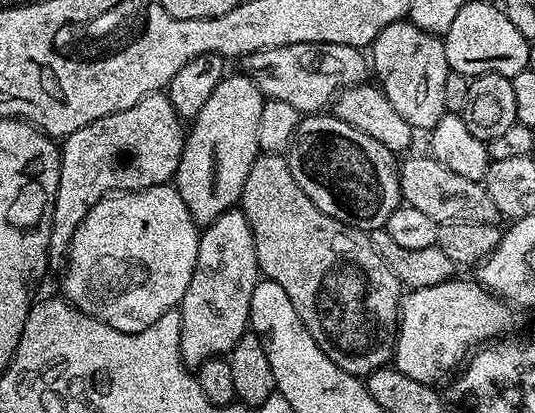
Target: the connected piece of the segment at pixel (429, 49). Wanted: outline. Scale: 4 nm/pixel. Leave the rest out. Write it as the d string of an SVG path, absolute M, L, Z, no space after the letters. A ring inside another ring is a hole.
M404 20L389 24L375 37L375 41L369 47L369 62L376 74L378 85L389 96L389 104L393 104L394 110L411 125L412 131L430 132L441 120L441 116L447 113L445 108L445 80L449 73L449 67L445 60L445 48L443 38L438 34L430 34L421 28L417 28L414 22Z

